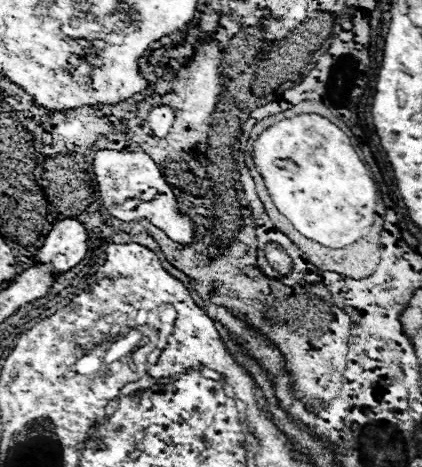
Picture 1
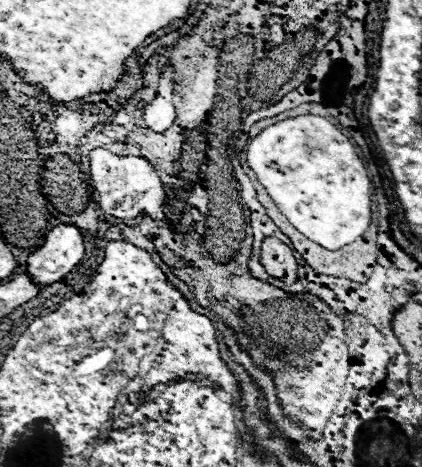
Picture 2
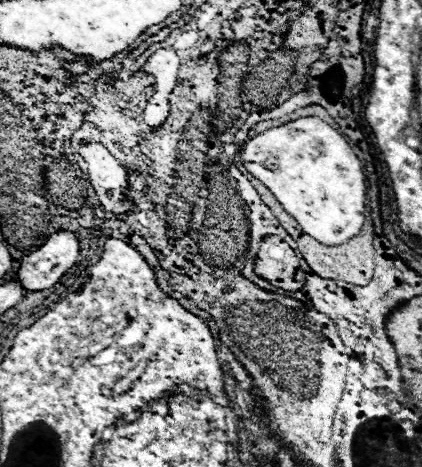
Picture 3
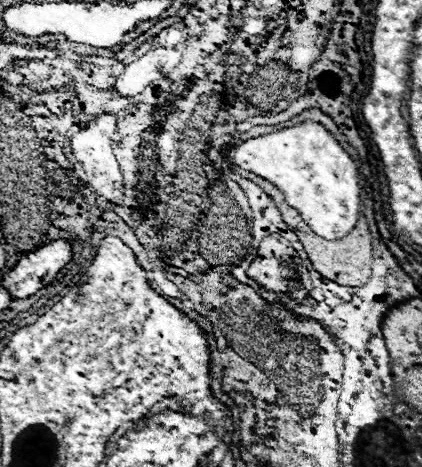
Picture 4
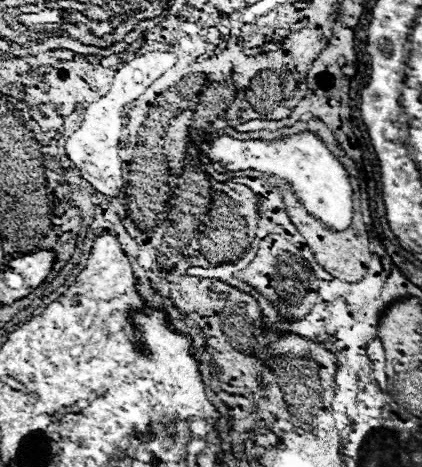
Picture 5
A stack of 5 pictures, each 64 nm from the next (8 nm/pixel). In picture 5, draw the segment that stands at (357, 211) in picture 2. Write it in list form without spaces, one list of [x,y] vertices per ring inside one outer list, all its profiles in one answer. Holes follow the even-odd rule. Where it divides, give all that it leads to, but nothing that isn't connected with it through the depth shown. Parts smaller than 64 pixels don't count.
[[[298,132],[276,140],[248,140],[248,142],[230,136],[220,136],[212,142],[206,154],[218,172],[250,168],[286,180],[292,192],[298,196],[298,202],[306,208],[306,212],[330,230],[342,232],[342,228],[348,228],[352,224],[354,190],[350,186],[350,176],[344,164],[338,160],[338,156],[334,156],[322,142],[322,138],[314,132]]]

